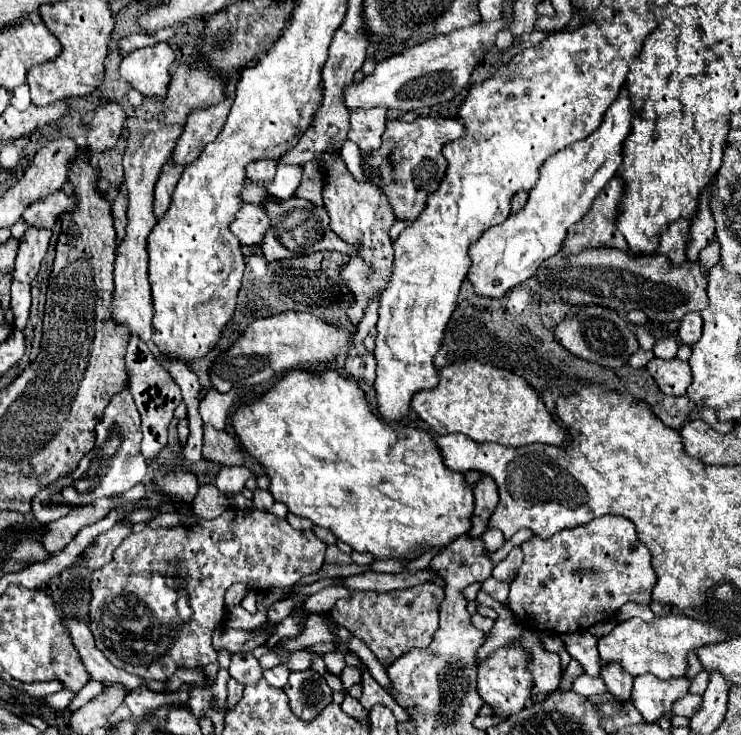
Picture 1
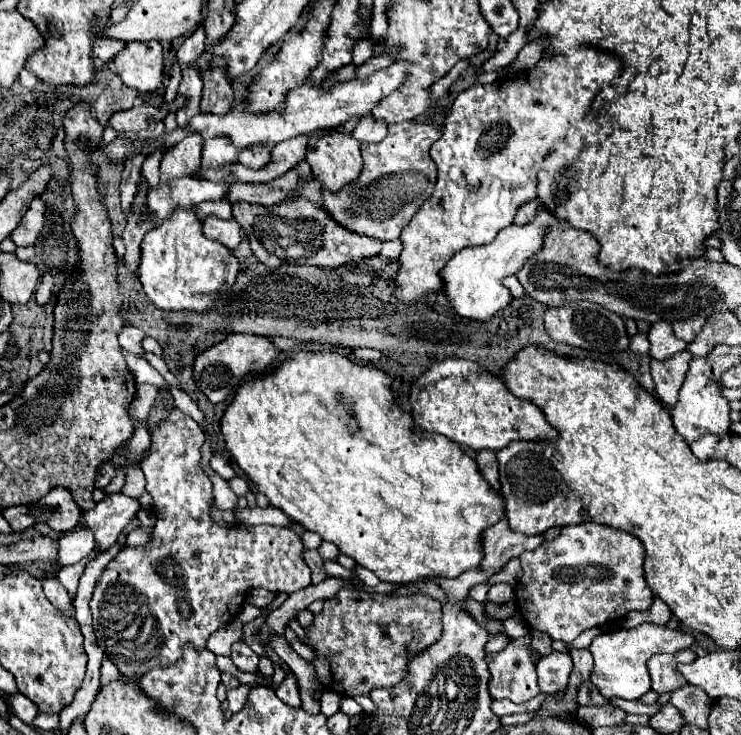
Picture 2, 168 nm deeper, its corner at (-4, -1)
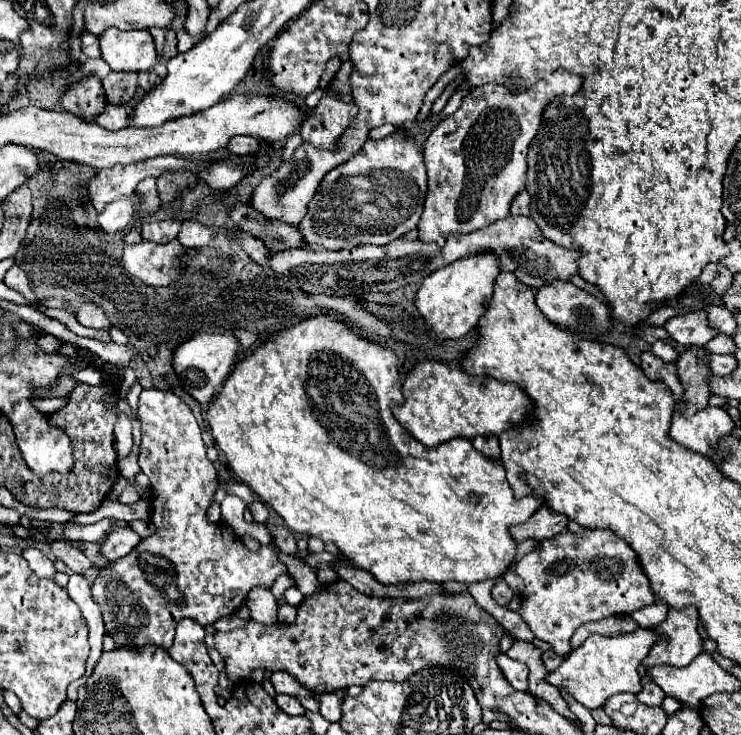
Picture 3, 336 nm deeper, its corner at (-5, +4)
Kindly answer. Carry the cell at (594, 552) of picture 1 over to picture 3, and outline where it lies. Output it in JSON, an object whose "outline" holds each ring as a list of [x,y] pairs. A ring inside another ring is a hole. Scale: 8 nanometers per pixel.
{"outline":[[[583,528],[581,534],[561,532],[555,538],[539,542],[525,554],[517,562],[515,572],[525,582],[519,614],[535,638],[549,642],[559,656],[571,652],[569,638],[581,624],[613,614],[631,614],[655,602],[635,550],[611,530]]]}

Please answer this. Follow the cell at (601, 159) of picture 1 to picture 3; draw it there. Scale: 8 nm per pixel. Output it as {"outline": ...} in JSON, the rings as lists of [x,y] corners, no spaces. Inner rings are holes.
{"outline":[[[483,250],[481,254],[469,254],[457,262],[451,262],[449,266],[435,270],[423,280],[415,304],[427,318],[431,332],[437,334],[437,340],[461,338],[477,326],[479,318],[485,314],[489,302],[493,300],[493,286],[499,274],[501,270],[497,266],[497,254]]]}

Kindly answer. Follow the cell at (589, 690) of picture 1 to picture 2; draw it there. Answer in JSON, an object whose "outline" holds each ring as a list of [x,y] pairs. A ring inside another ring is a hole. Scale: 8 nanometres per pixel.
{"outline":[[[612,699],[612,703],[620,709],[624,709],[626,713],[636,713],[636,715],[656,715],[660,711],[660,705],[658,703],[652,703],[652,705],[646,705],[642,701],[624,701],[624,699]]]}

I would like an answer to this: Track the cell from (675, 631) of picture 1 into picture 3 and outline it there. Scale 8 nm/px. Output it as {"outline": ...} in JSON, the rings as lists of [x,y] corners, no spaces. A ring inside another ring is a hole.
{"outline":[[[637,628],[635,632],[623,632],[617,636],[601,636],[593,634],[589,636],[583,646],[579,646],[575,652],[567,654],[559,670],[551,672],[547,676],[547,682],[553,686],[567,688],[577,702],[581,702],[585,708],[601,708],[609,696],[619,692],[633,692],[637,694],[641,686],[639,666],[641,660],[649,654],[655,642],[659,642],[665,636],[659,636],[655,630],[649,628]]]}

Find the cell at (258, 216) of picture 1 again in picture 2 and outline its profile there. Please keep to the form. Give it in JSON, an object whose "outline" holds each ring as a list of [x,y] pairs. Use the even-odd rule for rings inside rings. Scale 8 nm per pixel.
{"outline":[[[206,217],[204,225],[202,225],[202,235],[206,239],[214,239],[218,243],[222,243],[224,247],[238,247],[240,239],[242,239],[242,231],[240,231],[240,225],[230,219],[230,221],[224,221],[224,219],[218,219],[218,217]]]}

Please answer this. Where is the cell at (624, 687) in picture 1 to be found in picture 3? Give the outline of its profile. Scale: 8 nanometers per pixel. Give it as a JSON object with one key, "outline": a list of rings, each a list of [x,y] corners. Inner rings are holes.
{"outline":[[[645,682],[643,690],[637,694],[637,700],[647,706],[661,706],[663,698],[665,698],[665,692],[659,686],[653,686],[651,682]]]}

